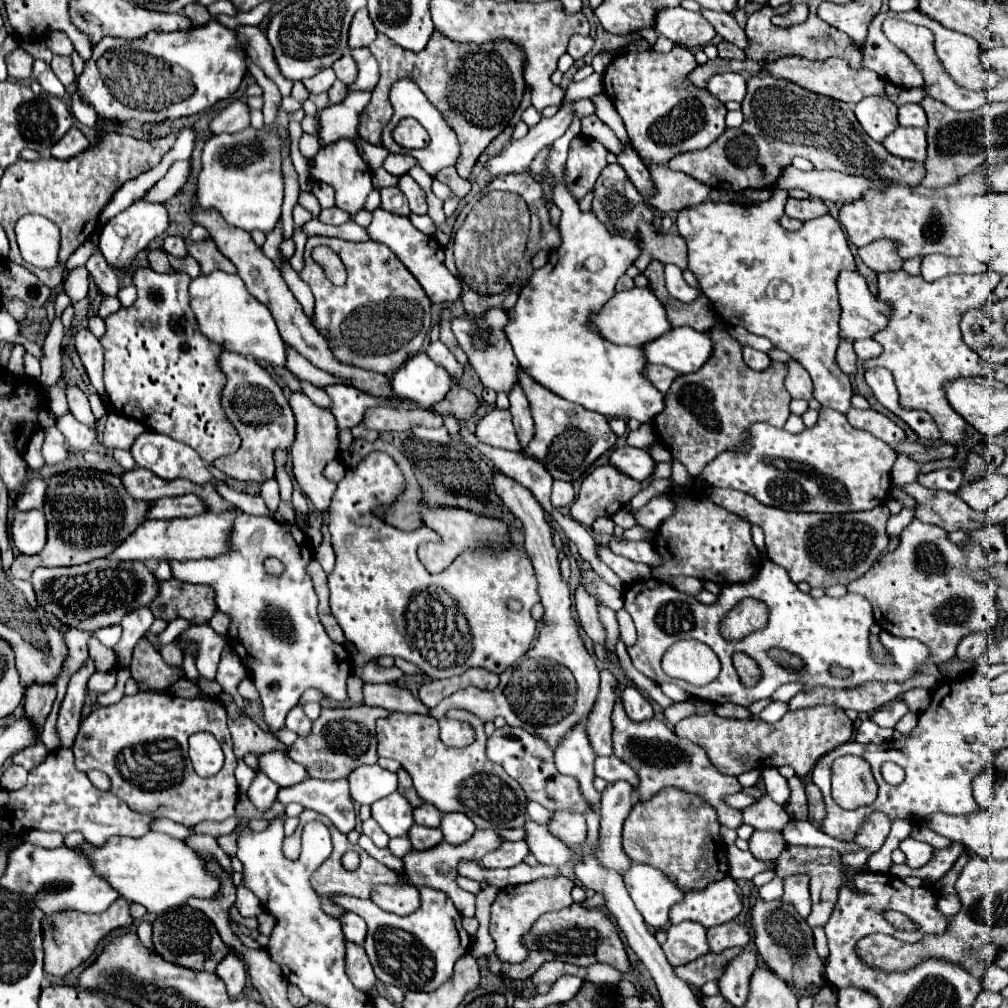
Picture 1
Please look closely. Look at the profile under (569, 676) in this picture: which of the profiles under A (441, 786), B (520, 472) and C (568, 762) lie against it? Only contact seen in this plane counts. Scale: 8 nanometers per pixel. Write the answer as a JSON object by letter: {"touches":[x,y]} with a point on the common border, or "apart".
{"A":{"touches":[468,712]},"B":{"touches":[528,490]},"C":{"touches":[567,734]}}

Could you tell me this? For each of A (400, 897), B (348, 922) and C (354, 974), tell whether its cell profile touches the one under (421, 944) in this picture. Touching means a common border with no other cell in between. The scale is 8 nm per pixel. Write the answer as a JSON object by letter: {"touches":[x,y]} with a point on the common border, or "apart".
{"A":{"touches":[394,913]},"B":{"touches":[357,914]},"C":{"touches":[372,966]}}

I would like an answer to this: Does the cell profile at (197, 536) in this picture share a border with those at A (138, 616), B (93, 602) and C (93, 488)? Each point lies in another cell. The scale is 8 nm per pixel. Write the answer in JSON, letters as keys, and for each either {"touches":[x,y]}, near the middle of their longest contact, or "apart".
{"A":"apart","B":{"touches":[128,560]},"C":{"touches":[126,537]}}

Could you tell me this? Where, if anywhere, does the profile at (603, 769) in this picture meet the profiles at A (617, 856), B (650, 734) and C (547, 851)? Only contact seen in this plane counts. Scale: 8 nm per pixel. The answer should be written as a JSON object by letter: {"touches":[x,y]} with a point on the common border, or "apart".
{"A":{"touches":[624,780]},"B":{"touches":[631,767]},"C":"apart"}

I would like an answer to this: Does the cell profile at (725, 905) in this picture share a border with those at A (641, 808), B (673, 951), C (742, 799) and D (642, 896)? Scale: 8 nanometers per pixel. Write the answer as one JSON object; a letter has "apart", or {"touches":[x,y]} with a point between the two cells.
{"A":{"touches":[708,885]},"B":{"touches":[693,921]},"C":"apart","D":{"touches":[672,906]}}

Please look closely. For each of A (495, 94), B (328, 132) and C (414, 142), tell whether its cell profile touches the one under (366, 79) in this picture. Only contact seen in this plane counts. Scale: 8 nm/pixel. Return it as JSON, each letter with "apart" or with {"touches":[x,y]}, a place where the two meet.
{"A":{"touches":[377,65]},"B":{"touches":[359,90]},"C":"apart"}

